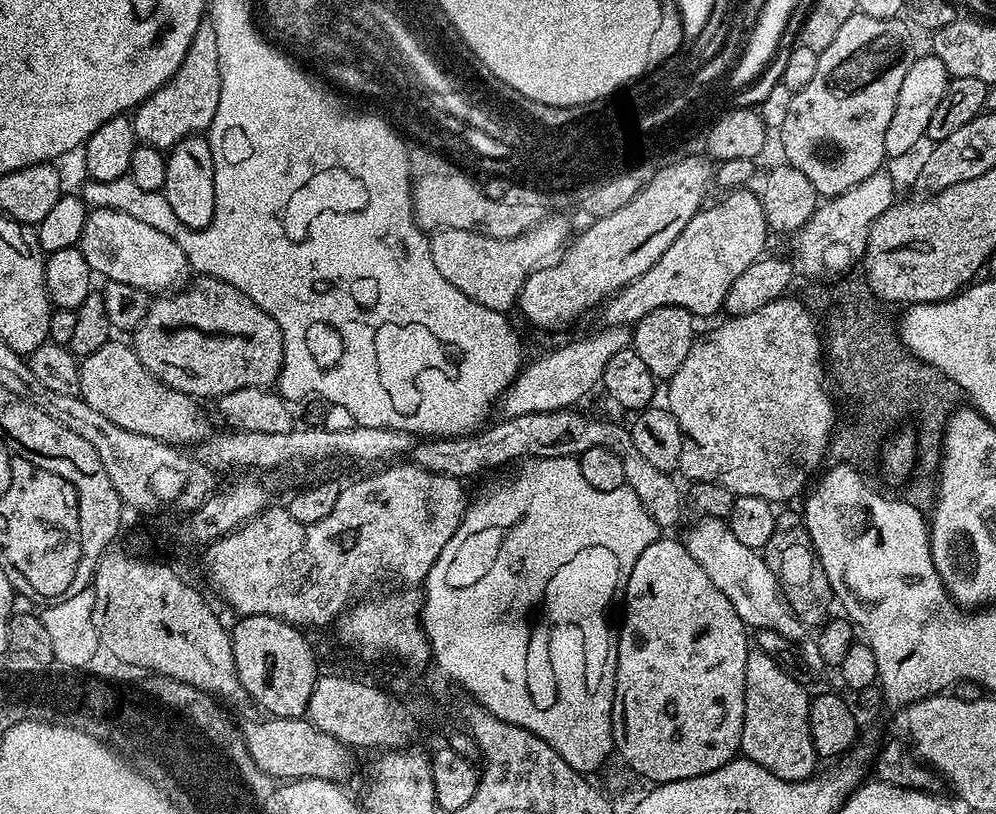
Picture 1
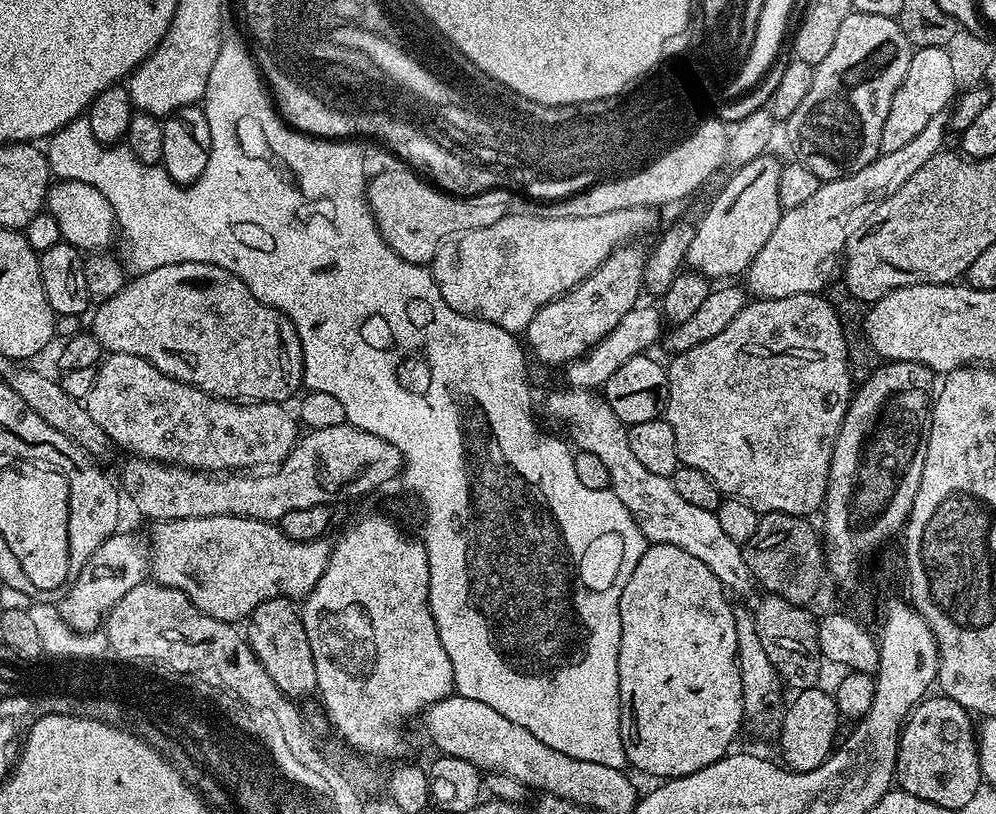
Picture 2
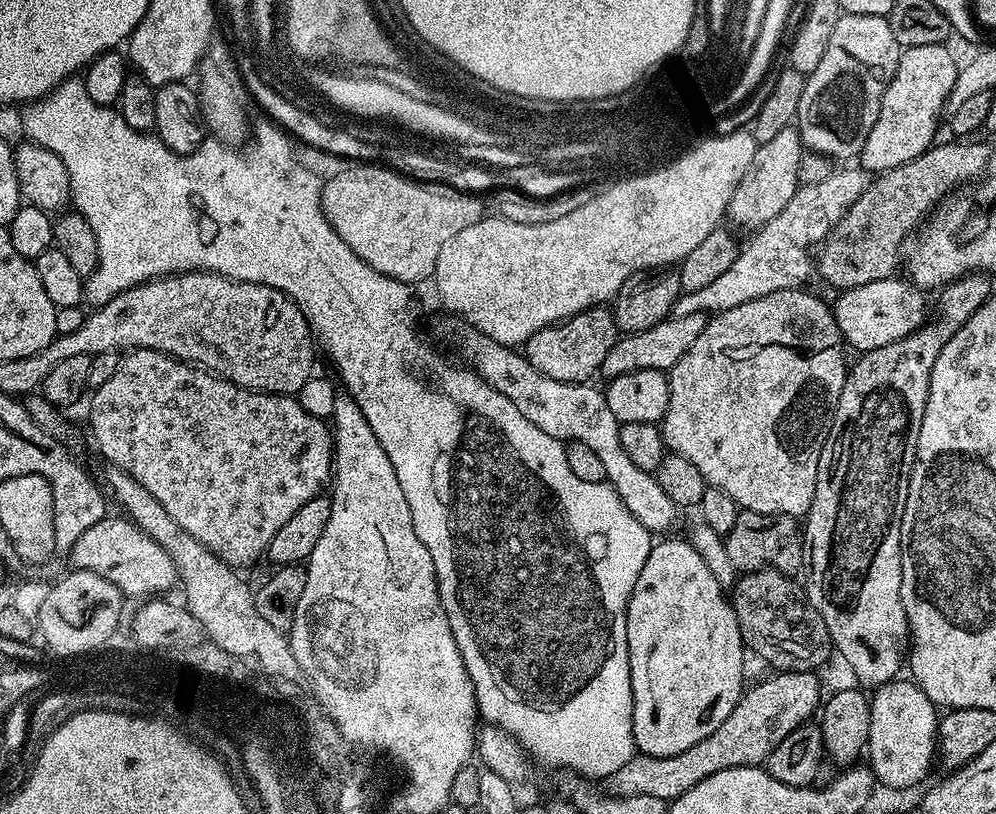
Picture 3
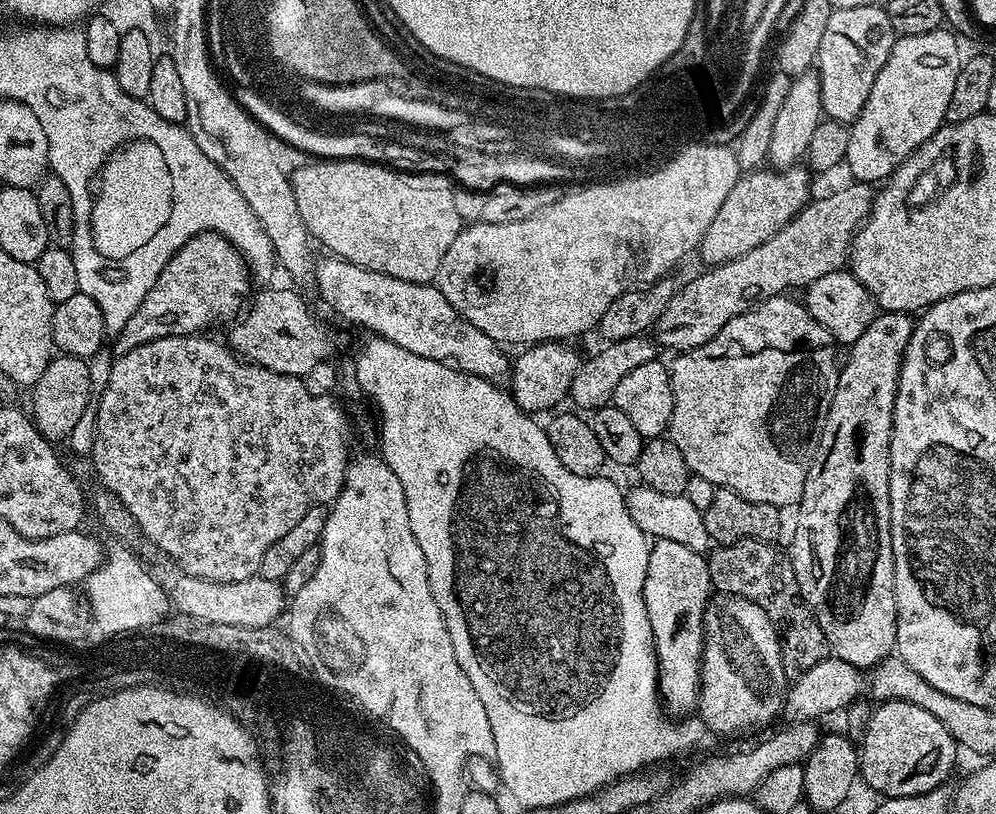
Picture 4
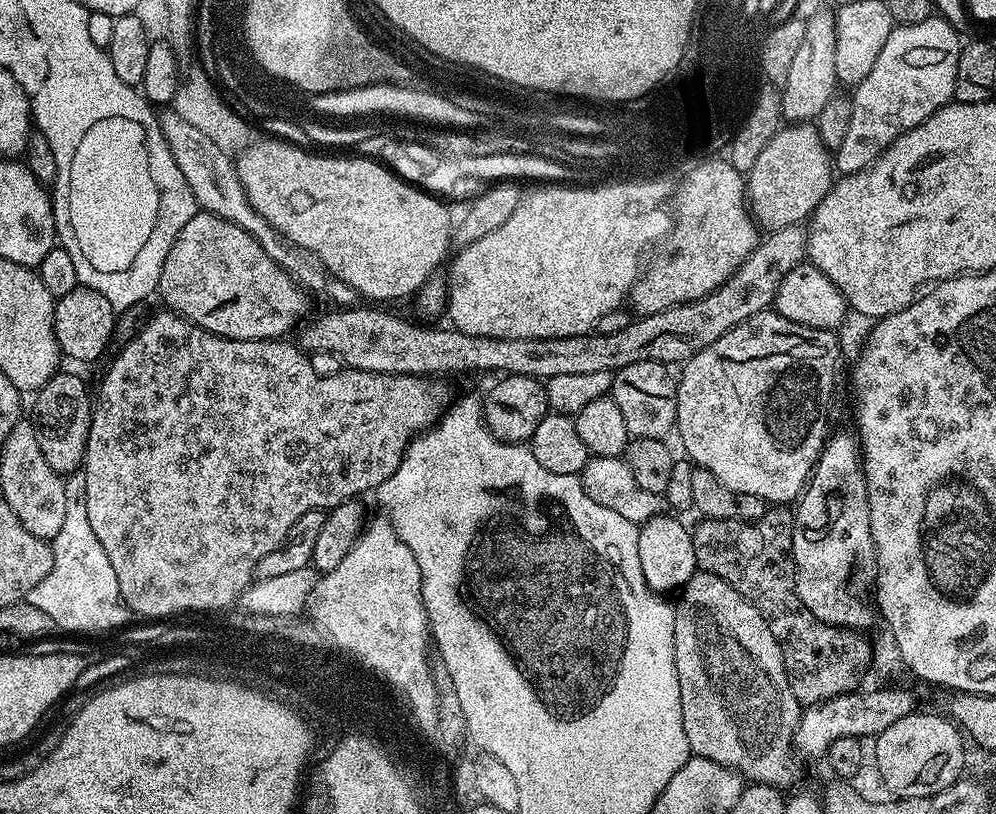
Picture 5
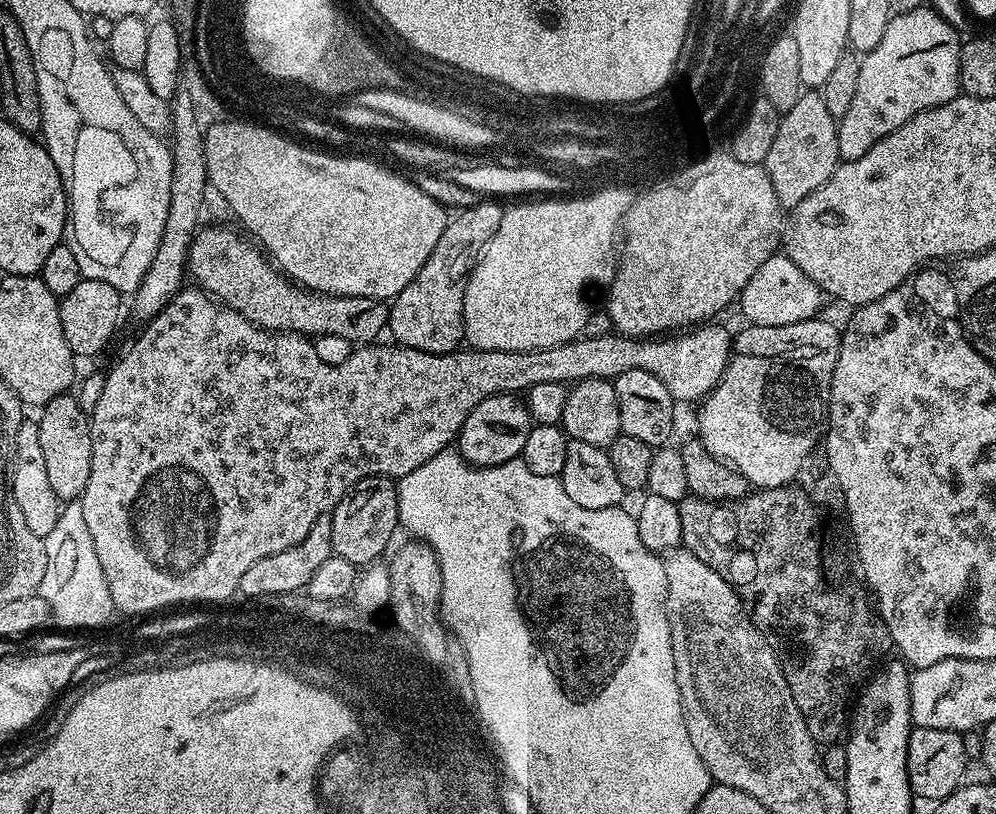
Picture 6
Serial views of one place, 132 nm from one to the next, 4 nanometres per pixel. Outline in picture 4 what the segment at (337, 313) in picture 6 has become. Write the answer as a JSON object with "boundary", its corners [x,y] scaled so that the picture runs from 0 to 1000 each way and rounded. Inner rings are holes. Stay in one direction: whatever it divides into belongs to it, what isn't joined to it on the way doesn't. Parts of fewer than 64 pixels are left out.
{"boundary":[[[201,285],[195,292],[188,295],[164,328],[159,345],[132,387],[131,394],[127,396],[123,405],[115,412],[113,434],[124,436],[147,420],[157,419],[163,414],[198,412],[208,407],[207,403],[215,398],[236,392],[252,362],[251,346],[253,348],[253,339],[248,319],[233,299],[217,285]]]}

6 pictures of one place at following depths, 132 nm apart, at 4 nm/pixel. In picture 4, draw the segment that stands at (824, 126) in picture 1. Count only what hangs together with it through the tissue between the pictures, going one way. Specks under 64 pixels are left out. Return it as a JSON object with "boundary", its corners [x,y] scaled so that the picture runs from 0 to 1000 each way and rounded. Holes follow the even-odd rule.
{"boundary":[[[883,4],[878,7],[836,10],[817,80],[823,95],[825,130],[830,146],[854,154],[861,145],[865,130],[869,130],[869,120],[873,120],[878,96],[882,96],[882,86],[890,81],[890,71],[894,71],[894,61],[901,48],[891,14]]]}

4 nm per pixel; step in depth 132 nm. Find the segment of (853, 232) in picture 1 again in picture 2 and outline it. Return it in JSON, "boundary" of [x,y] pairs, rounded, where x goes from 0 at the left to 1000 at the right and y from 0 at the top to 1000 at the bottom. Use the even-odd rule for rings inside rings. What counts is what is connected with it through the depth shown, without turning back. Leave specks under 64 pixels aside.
{"boundary":[[[948,138],[938,140],[934,151],[915,174],[910,174],[910,179],[885,187],[878,199],[873,199],[873,204],[865,204],[865,209],[857,214],[826,222],[808,251],[784,259],[781,278],[777,278],[777,287],[769,292],[769,302],[761,307],[757,322],[751,329],[750,357],[764,369],[793,366],[797,361],[810,359],[826,360],[838,345],[835,344],[838,339],[840,343],[845,324],[843,313],[851,297],[851,269],[862,256],[870,257],[889,246],[898,238],[898,233],[902,233],[902,229],[914,224],[921,209],[926,209],[926,204],[930,204],[938,189],[946,186],[949,181],[948,166],[953,166],[953,162],[953,144]]]}

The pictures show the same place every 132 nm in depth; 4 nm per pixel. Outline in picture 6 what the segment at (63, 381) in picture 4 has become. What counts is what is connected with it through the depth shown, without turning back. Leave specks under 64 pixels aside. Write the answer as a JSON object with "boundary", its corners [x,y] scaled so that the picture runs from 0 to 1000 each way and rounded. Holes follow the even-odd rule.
{"boundary":[[[72,484],[55,486],[51,494],[39,502],[37,521],[38,539],[45,561],[46,584],[56,611],[62,617],[77,615],[83,608],[90,587],[92,561],[92,528],[89,507]]]}

